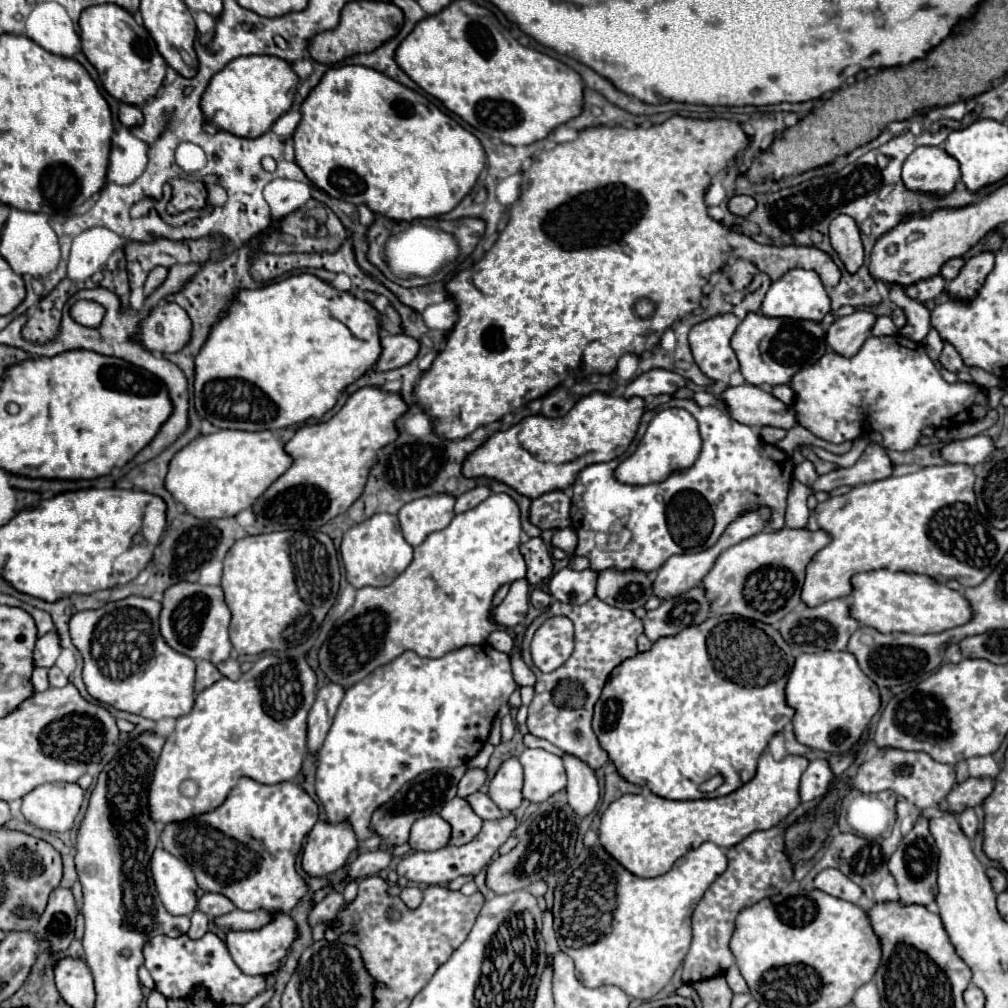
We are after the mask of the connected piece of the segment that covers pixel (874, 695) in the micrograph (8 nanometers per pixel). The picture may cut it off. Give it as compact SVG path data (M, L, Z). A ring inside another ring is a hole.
M849 651L801 653L795 657L785 687L785 701L795 709L795 739L825 753L849 753L861 739L871 717L881 707L877 685L865 677Z

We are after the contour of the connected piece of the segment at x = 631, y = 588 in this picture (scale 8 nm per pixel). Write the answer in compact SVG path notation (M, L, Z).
M605 569L599 573L597 597L619 609L641 609L653 595L653 575L643 571Z

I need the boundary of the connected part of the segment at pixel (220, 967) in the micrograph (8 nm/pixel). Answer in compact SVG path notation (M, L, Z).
M205 933L201 939L191 941L187 935L177 939L169 937L153 937L145 949L145 967L149 969L155 989L163 997L191 997L193 987L205 987L215 1005L247 1005L255 995L265 989L265 977L251 977L239 971L235 961L231 959L225 943L215 933Z

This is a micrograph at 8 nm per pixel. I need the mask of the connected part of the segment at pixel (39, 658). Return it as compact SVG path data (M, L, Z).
M51 631L51 633L37 639L35 649L33 649L33 665L37 665L37 667L53 667L59 653L61 653L59 637L57 637L55 631Z

